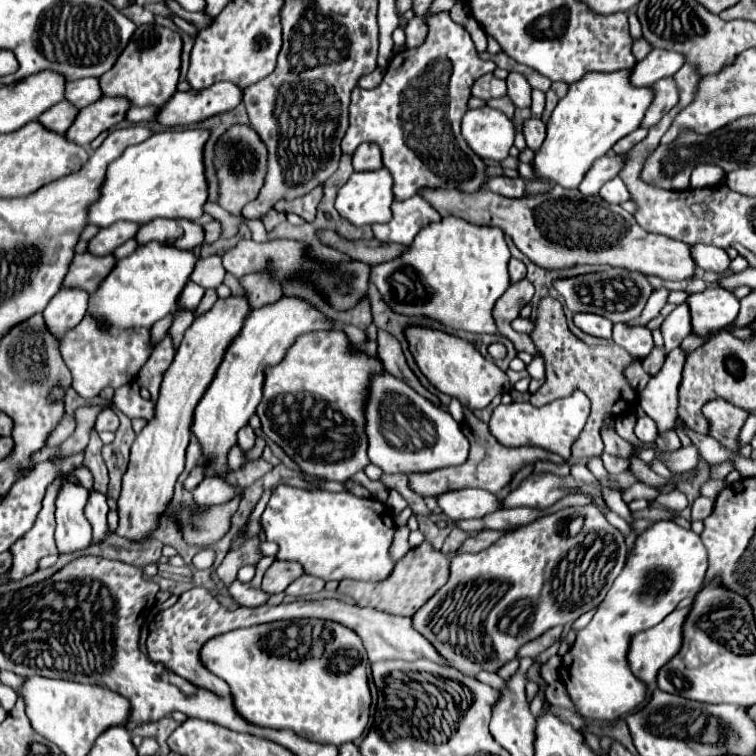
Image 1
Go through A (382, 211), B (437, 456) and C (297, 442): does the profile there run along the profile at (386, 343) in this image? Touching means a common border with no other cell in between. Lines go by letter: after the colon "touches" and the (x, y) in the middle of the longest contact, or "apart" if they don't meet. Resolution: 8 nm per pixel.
A: apart
B: touches (410, 386)
C: touches (381, 363)

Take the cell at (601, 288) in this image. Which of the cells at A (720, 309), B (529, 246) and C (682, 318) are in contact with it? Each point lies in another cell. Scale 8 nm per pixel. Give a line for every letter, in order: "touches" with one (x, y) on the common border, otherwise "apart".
A: apart
B: touches (628, 269)
C: apart

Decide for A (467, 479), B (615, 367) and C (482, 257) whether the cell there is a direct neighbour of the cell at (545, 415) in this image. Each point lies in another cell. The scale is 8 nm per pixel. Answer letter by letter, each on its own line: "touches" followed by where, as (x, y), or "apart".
A: touches (522, 445)
B: touches (567, 397)
C: apart

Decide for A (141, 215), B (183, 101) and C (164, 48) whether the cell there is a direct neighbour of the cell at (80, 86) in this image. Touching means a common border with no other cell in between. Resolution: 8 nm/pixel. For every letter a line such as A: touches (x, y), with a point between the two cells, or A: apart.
A: apart
B: apart
C: touches (100, 87)

